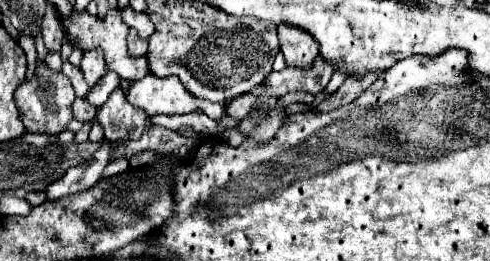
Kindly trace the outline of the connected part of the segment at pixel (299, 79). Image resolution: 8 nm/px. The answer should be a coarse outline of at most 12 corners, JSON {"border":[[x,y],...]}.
{"border":[[319,53],[311,67],[271,71],[273,95],[327,87],[335,67]]}

